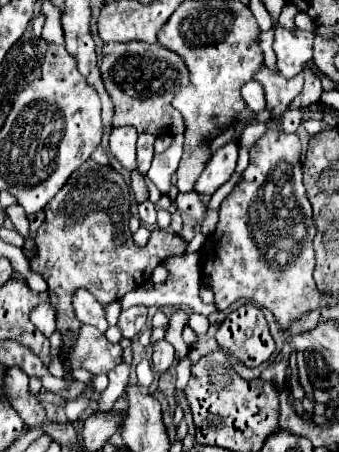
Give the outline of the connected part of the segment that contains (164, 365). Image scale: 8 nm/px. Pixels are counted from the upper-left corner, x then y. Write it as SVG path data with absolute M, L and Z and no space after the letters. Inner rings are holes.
M159 340L153 344L153 370L157 374L165 374L175 362L175 348L167 340Z

